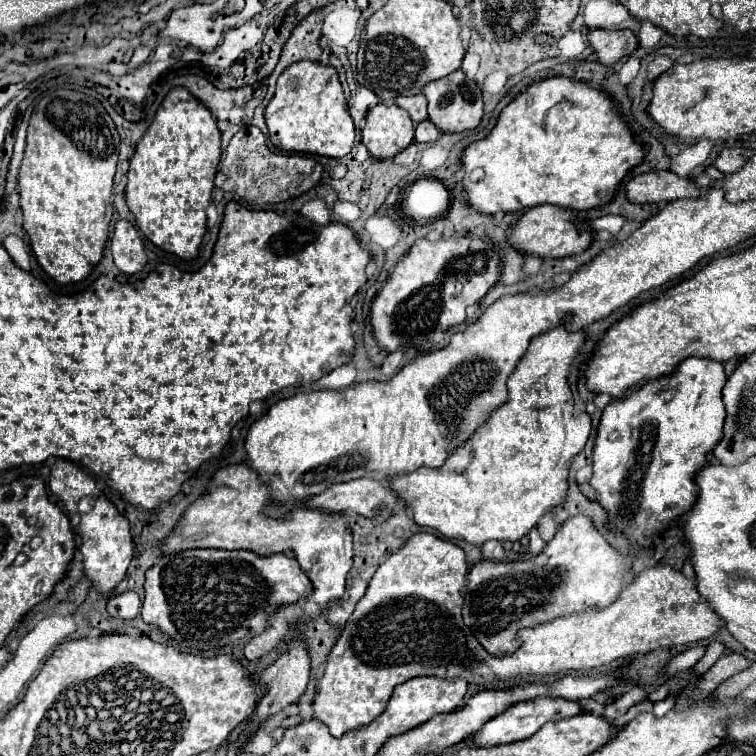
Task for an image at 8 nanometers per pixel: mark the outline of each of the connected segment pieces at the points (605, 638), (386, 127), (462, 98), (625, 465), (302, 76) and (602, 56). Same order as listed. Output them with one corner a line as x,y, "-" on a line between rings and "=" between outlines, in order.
420,532
414,534
400,552
392,554
386,562
382,562
376,574
370,580
370,586
364,598
358,602
354,614
348,618
346,628
336,640
326,670
320,678
320,692
314,698
314,712
318,720
322,720
332,734
344,736
350,730
368,726
376,720
384,710
392,696
392,690
416,676
438,676
438,678
464,678
468,684
490,688
498,680
508,680
524,674
558,674
558,672
580,672
596,666
604,666
612,660
630,656
630,654
646,654
662,646
676,644
692,644
712,638
722,626
724,620
712,610
708,600
698,592
698,582
688,580
682,572
674,570
666,564
656,564
652,568
642,570
636,580
626,586
618,600
604,610
598,612
582,612
568,614
556,620
538,624
526,630
526,642
512,656
496,658
490,656
482,644
472,636
468,626
462,620
462,588
466,586
464,574
468,574
464,550
456,544
442,540
434,534
=
396,104
374,106
366,116
362,142
376,158
394,158
414,142
414,122
=
456,70
452,74
448,74
446,78
440,78
436,82
426,84
424,96
428,98
428,118
430,118
430,122
434,122
442,132
472,130
480,124
480,120
484,116
482,92
480,92
478,84
470,78
466,78
466,74
462,70
=
686,358
678,370
670,376
662,376
658,380
652,380
648,384
644,384
638,392
632,392
630,396
626,396
624,400
614,400
612,404
608,404
602,412
602,418
600,418
600,426
598,426
598,434
596,434
596,440
594,440
594,454
592,454
592,478
590,478
590,486
594,488
596,492
596,500
598,504
606,510
606,518
610,522
610,528
616,532
616,534
622,534
626,536
630,542
638,544
640,548
648,548
650,546
650,540
654,536
658,536
660,532
664,532
666,528
670,528
670,524
674,524
682,514
690,512
692,506
696,504
698,500
698,486
696,486
696,476
698,472
702,470
702,466
708,464
708,456
710,452
714,450
714,446
718,444
718,440
722,438
722,426
724,426
724,416
726,416
726,410
724,410
724,402
722,402
722,388
726,384
726,374
724,374
724,366
720,362
714,362
710,358
=
294,62
278,76
276,94
266,106
266,124
270,142
284,152
344,158
354,146
354,122
348,114
338,72
320,62
=
590,30
588,42
598,54
598,60
606,66
614,66
638,48
638,38
632,30

